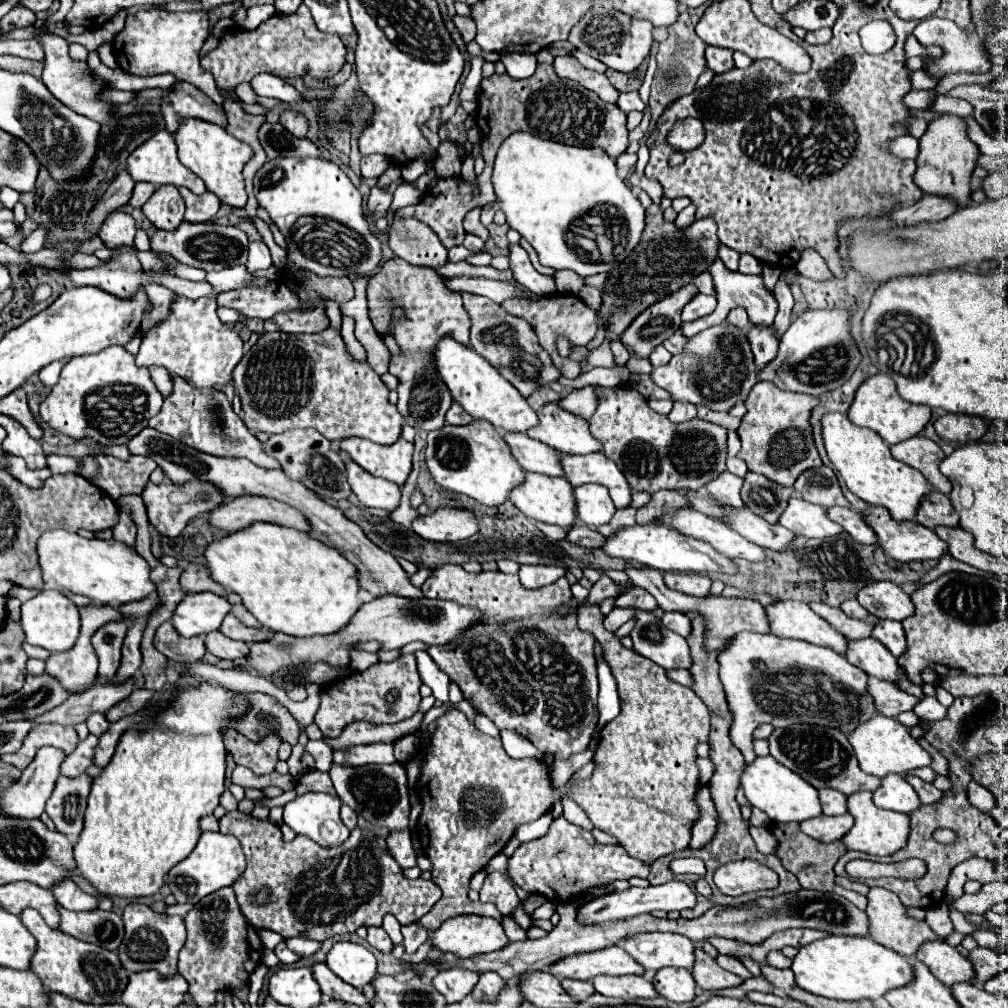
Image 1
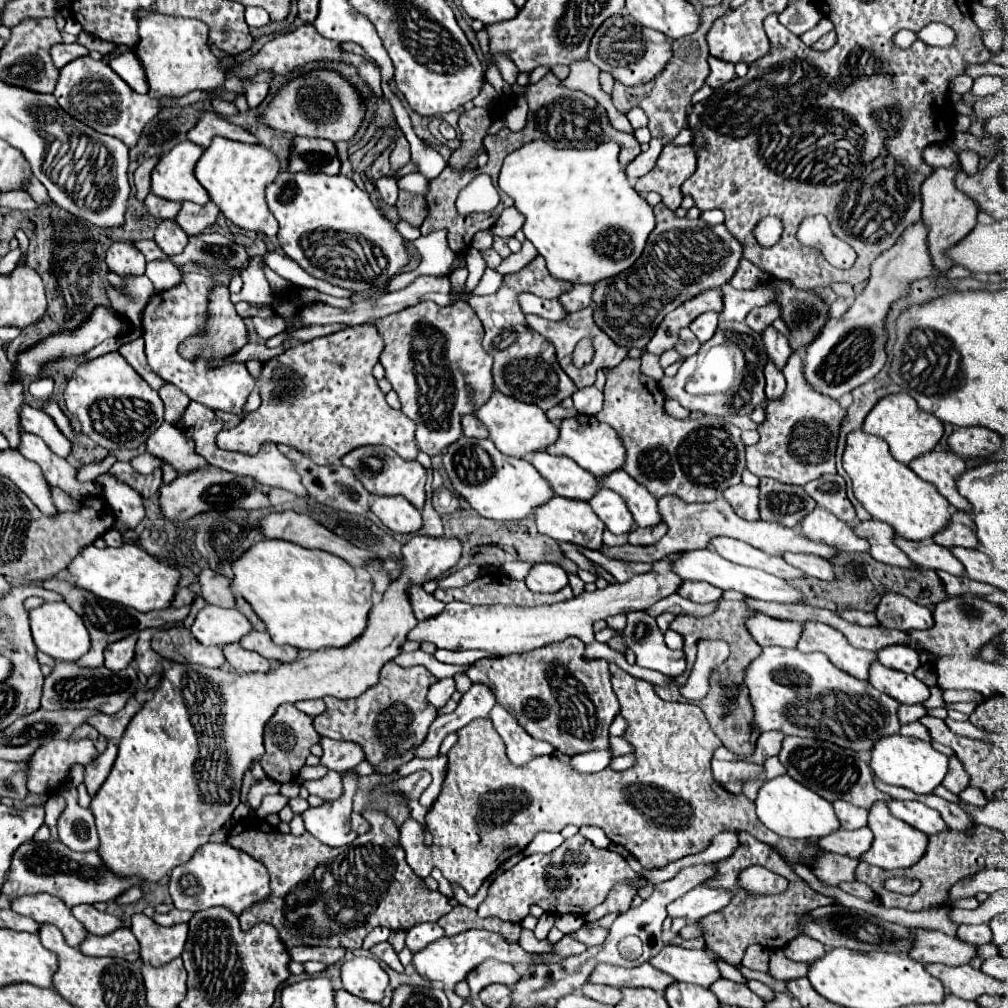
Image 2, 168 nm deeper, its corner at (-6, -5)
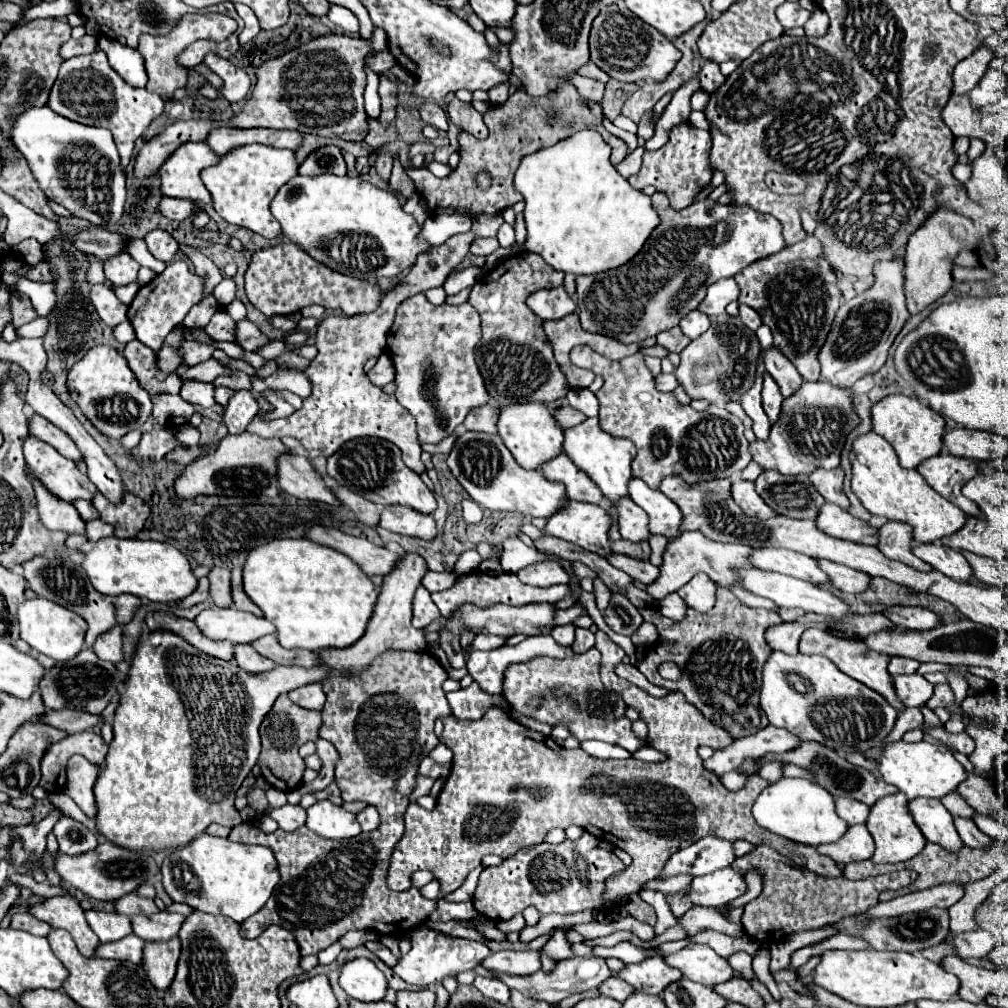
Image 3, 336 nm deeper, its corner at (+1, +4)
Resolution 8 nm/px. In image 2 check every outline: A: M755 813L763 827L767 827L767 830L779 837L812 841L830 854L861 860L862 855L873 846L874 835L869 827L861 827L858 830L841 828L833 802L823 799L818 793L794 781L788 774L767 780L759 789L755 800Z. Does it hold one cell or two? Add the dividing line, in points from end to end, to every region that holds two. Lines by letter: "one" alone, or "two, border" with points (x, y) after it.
A: two, border (840, 828), (827, 835), (815, 842)

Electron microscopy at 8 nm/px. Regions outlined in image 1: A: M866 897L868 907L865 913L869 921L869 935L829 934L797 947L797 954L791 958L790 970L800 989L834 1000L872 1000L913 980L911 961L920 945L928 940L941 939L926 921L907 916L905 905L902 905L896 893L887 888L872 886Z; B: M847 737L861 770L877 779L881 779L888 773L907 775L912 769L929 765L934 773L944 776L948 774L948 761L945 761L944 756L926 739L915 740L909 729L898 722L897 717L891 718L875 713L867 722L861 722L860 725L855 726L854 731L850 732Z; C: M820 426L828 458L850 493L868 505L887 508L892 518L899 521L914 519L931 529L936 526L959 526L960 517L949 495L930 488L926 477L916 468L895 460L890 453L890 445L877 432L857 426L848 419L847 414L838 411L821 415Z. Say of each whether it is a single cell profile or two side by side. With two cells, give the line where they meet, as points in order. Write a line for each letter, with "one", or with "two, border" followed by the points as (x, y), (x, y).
A: two, border (868, 935), (889, 949), (893, 949), (911, 959)
B: two, border (917, 740), (917, 743), (930, 756), (930, 764)
C: two, border (930, 488), (919, 501), (913, 515), (914, 518)

